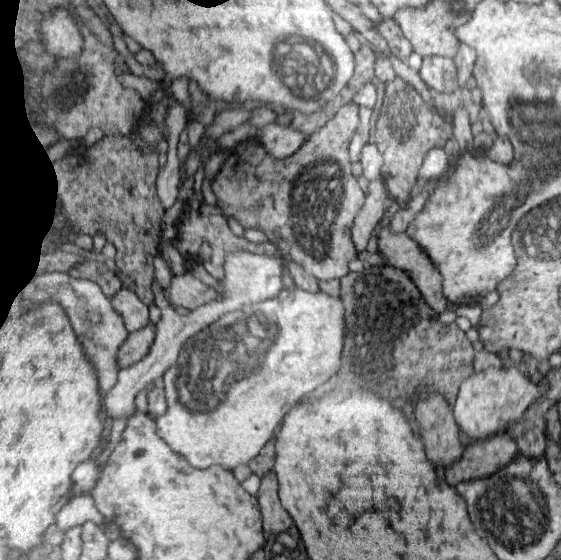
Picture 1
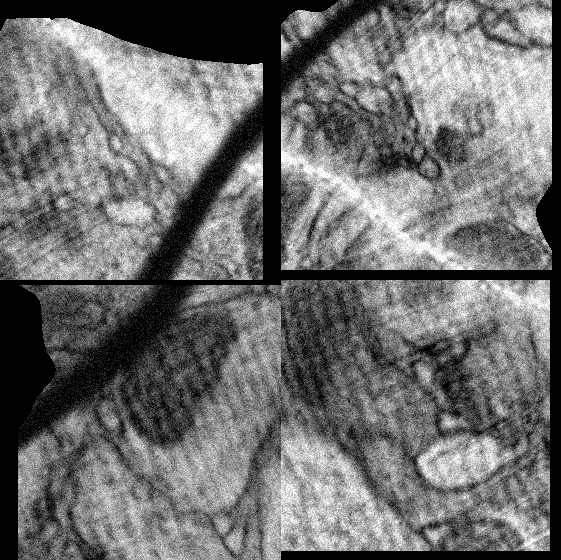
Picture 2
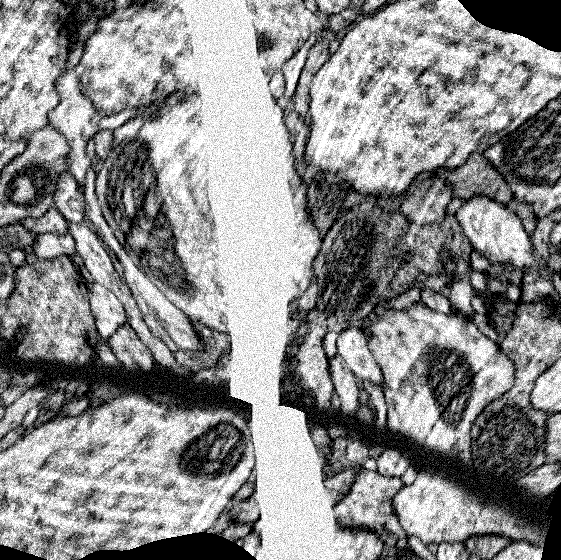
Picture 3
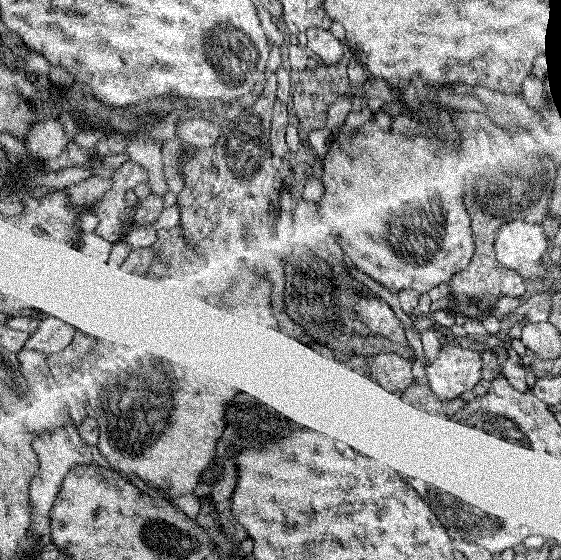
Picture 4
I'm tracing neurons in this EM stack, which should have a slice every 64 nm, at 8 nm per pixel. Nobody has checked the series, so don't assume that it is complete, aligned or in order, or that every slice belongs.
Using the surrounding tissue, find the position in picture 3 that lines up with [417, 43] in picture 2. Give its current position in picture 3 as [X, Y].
[421, 520]

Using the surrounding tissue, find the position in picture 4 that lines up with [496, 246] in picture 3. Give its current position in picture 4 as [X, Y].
[457, 359]

